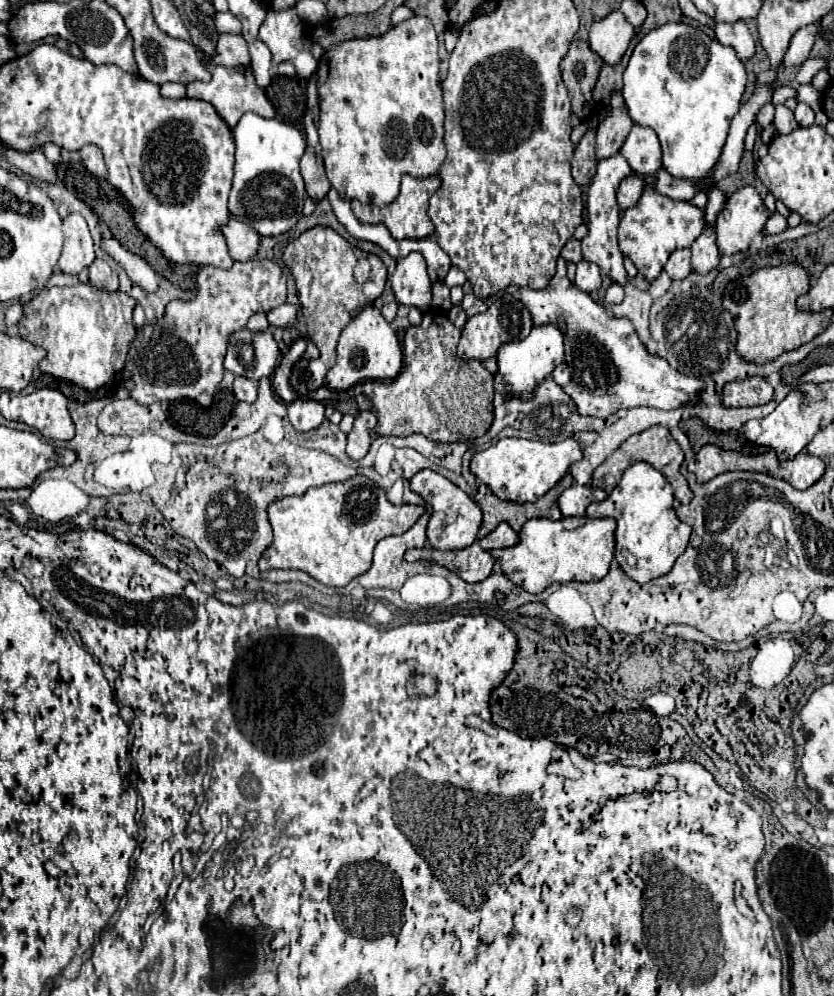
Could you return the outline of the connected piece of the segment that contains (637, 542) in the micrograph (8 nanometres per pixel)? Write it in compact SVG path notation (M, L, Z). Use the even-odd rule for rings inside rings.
M648 462L632 464L620 484L604 502L592 502L586 510L590 518L612 516L618 522L616 528L616 560L620 568L636 582L650 582L672 570L676 558L686 550L692 528L684 524L672 506L674 492L666 478Z

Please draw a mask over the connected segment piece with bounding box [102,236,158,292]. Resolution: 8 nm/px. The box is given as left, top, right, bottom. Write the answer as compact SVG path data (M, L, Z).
M112 236L102 240L102 248L128 272L128 276L146 292L156 292L158 290L158 276L152 270L150 264L146 264L140 256L128 252L126 248L120 246L120 242Z

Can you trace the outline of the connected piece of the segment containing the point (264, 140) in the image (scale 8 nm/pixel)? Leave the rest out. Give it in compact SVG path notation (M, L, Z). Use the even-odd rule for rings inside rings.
M244 114L240 122L232 128L232 134L236 142L236 166L234 166L230 204L228 204L230 214L250 224L256 232L260 232L260 236L278 236L288 232L302 216L302 206L306 200L305 184L300 176L300 158L306 148L304 134L292 124L266 120L258 114Z

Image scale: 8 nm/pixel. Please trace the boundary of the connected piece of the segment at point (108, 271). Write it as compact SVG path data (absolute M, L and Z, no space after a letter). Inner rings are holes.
M96 258L90 264L88 270L90 270L90 284L92 286L108 290L108 292L116 292L118 290L118 276L116 276L116 272L110 268L110 264L106 260Z

